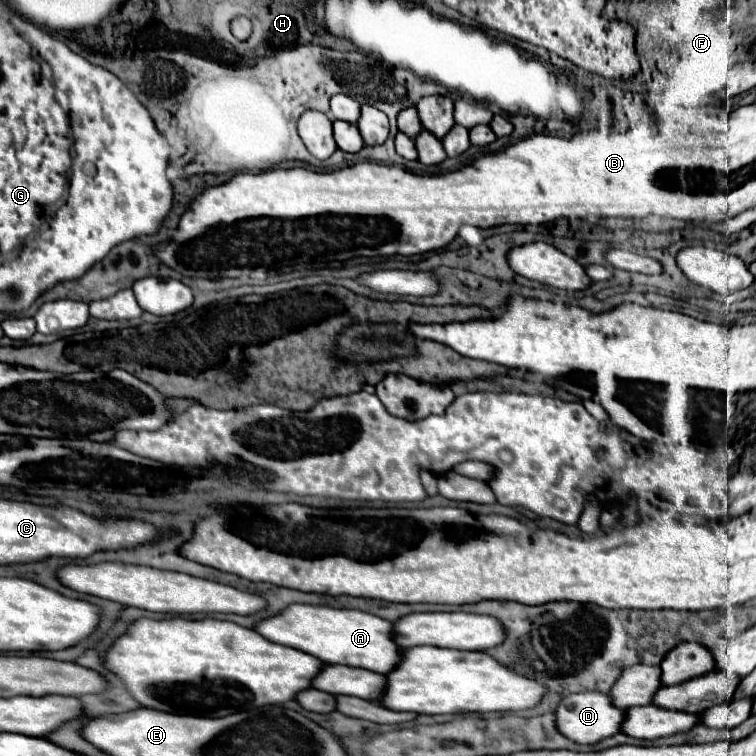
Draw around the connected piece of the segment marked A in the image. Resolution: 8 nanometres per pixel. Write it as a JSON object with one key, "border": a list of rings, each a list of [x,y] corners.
{"border":[[[289,604],[281,614],[271,618],[263,618],[253,628],[269,642],[277,642],[283,646],[297,648],[305,654],[315,656],[317,660],[325,658],[341,658],[341,660],[325,660],[325,664],[345,664],[351,662],[377,662],[377,664],[353,664],[353,668],[365,668],[377,674],[389,672],[399,660],[399,646],[389,638],[391,624],[383,618],[361,610],[339,610],[331,606],[311,606],[311,604]]]}

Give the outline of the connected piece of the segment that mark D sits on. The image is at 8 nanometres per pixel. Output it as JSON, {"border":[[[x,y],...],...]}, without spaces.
{"border":[[[581,692],[569,694],[561,700],[557,708],[557,726],[559,730],[577,744],[595,744],[607,736],[613,736],[621,730],[621,720],[625,718],[625,710],[613,706],[613,700],[605,692]]]}

